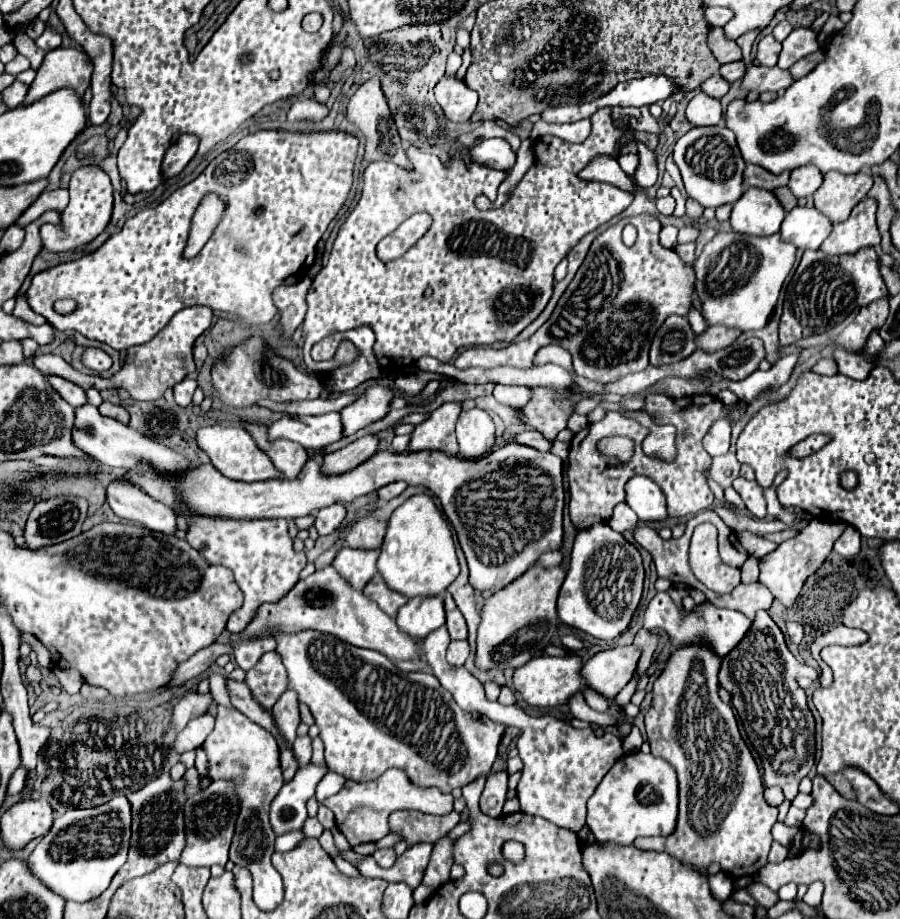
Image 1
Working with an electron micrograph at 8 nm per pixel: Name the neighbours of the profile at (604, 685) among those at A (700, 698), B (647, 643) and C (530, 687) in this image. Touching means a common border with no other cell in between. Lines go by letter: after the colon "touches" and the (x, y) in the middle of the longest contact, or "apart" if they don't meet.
A: apart
B: touches (638, 659)
C: touches (580, 675)

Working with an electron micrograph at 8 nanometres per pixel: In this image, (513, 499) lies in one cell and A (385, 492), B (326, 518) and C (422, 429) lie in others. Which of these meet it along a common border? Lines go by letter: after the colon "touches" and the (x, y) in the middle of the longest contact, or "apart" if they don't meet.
A: touches (393, 481)
B: touches (327, 505)
C: touches (433, 450)

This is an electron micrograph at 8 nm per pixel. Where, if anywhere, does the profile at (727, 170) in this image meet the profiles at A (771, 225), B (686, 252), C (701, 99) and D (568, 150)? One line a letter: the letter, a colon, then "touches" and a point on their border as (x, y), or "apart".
A: touches (739, 196)
B: apart
C: touches (708, 125)
D: apart

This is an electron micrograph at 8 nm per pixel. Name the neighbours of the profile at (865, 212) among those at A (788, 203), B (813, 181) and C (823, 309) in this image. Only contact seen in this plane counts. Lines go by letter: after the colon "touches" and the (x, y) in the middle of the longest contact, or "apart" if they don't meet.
A: apart
B: apart
C: touches (845, 254)

